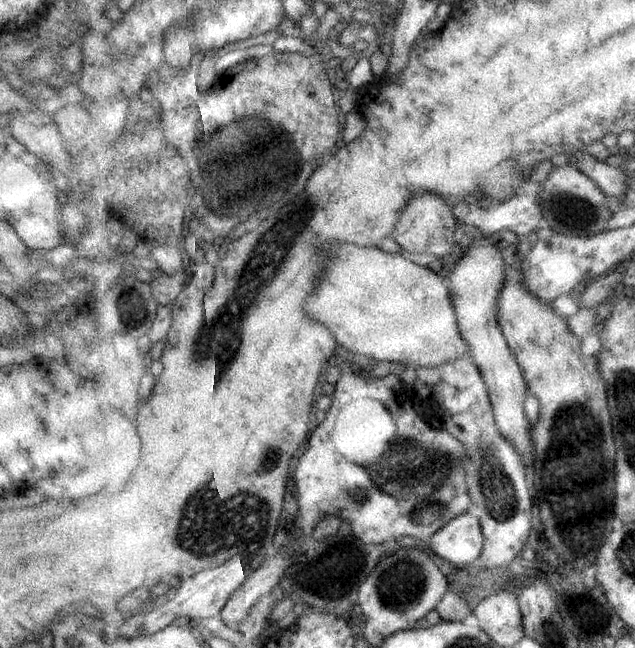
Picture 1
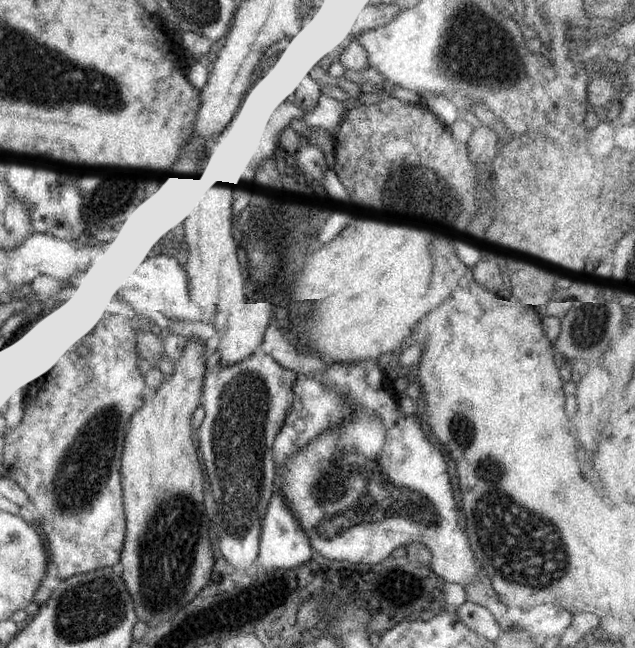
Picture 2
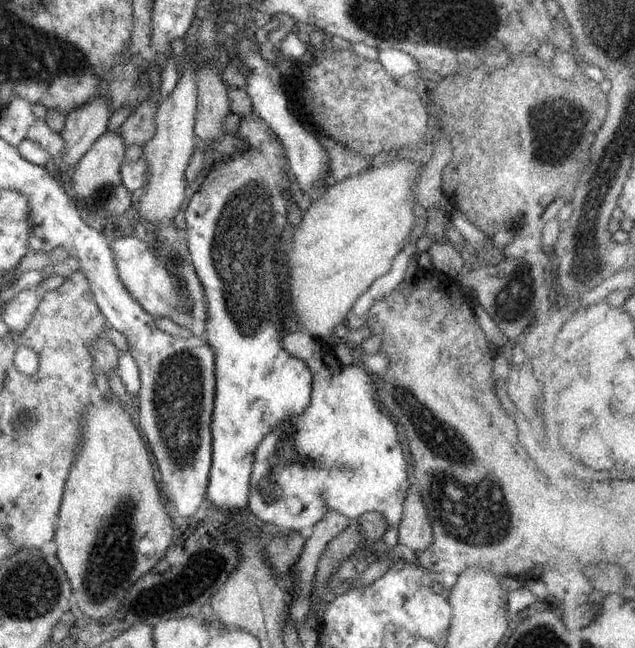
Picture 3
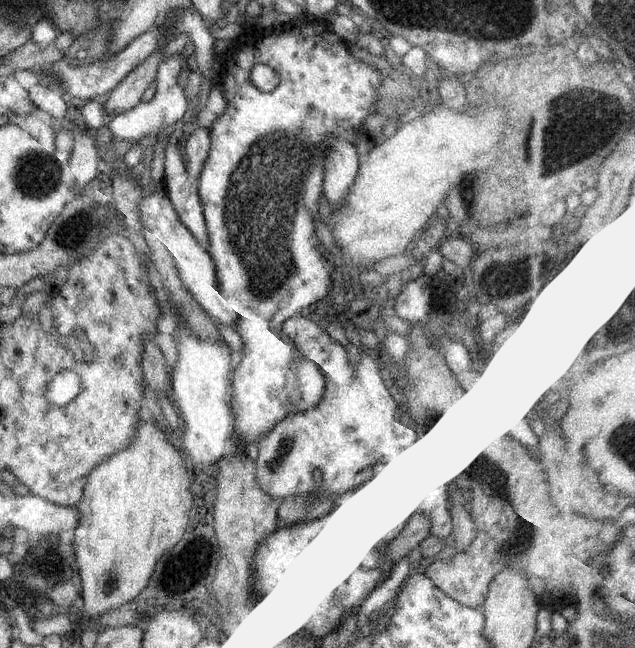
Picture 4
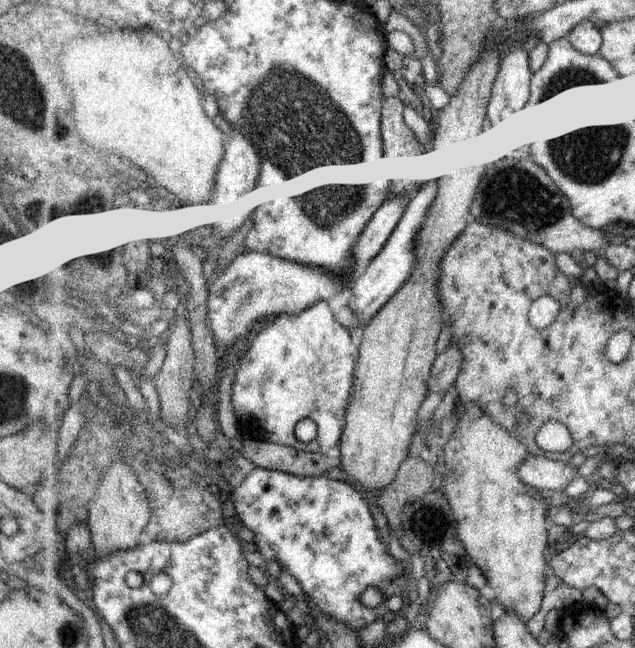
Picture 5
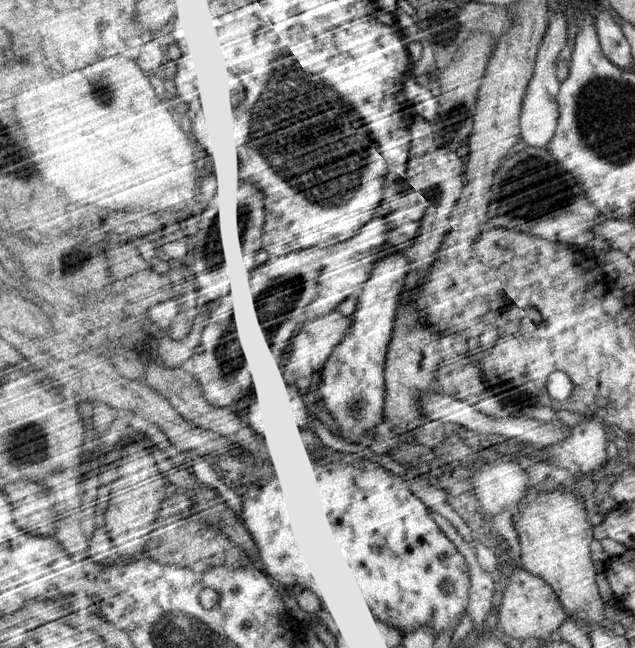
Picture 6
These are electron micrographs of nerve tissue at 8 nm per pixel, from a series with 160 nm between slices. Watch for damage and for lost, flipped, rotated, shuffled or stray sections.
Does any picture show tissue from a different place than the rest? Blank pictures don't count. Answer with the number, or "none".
none

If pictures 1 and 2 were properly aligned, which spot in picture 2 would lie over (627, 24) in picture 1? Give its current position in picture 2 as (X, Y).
(2, 65)

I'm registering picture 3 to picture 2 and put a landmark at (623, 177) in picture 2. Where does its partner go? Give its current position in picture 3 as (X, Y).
(574, 115)

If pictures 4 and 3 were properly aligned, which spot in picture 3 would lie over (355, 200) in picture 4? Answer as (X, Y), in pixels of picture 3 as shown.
(345, 221)

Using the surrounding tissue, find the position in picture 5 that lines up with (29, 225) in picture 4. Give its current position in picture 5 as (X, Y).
(589, 202)

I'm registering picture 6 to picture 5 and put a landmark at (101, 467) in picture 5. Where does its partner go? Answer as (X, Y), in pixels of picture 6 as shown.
(123, 492)

